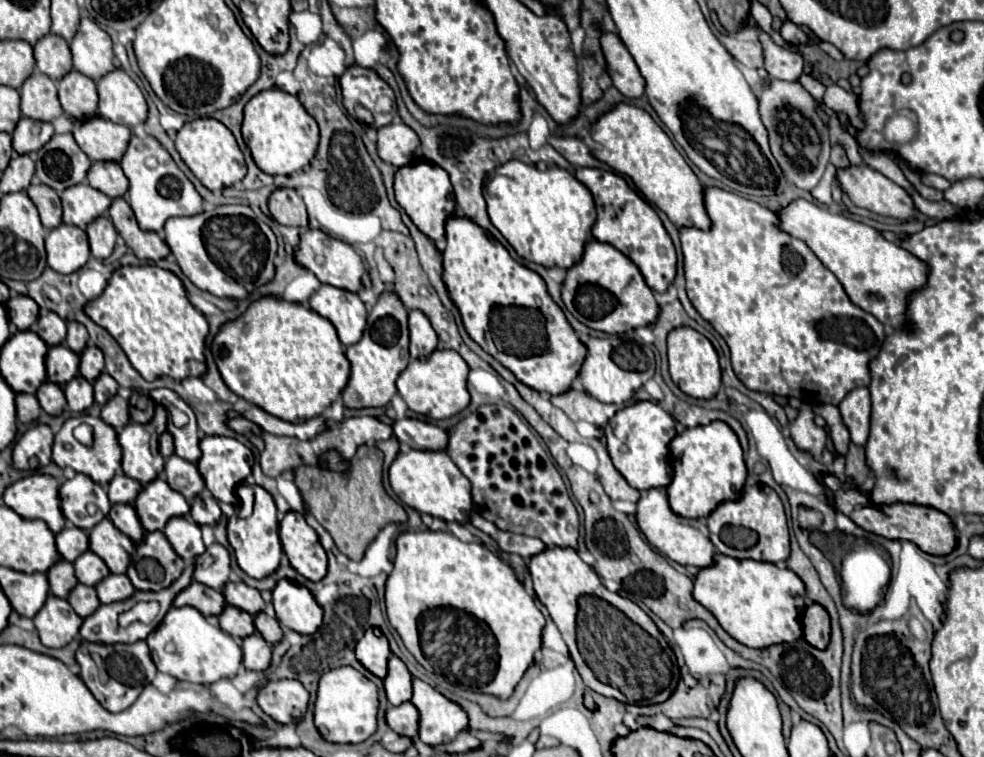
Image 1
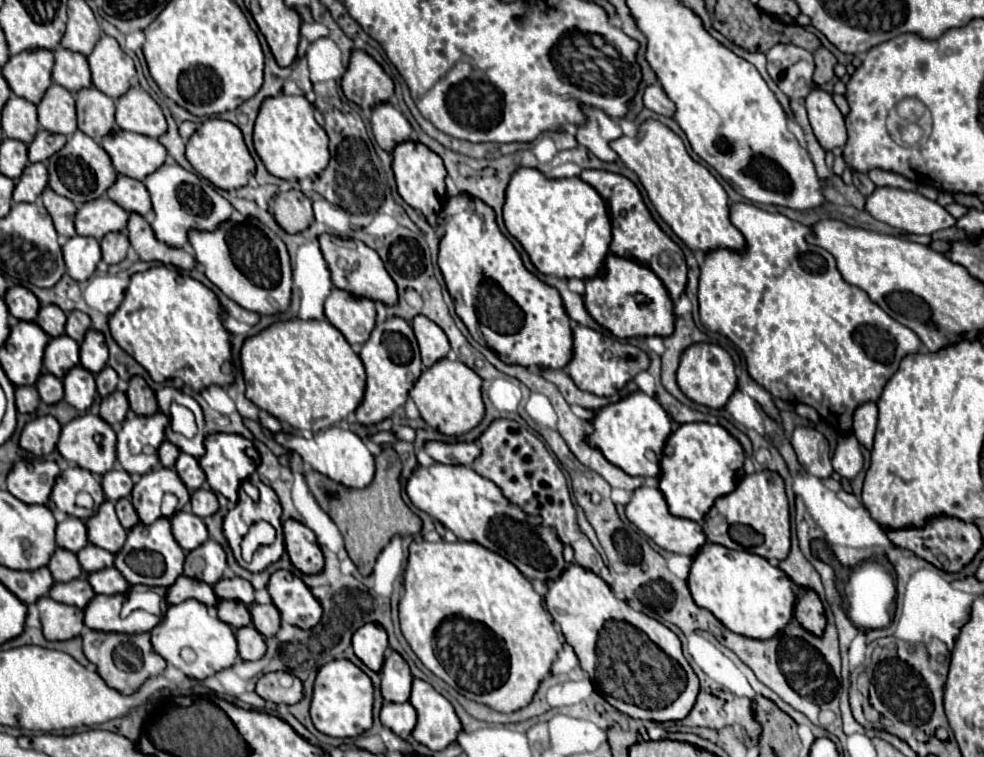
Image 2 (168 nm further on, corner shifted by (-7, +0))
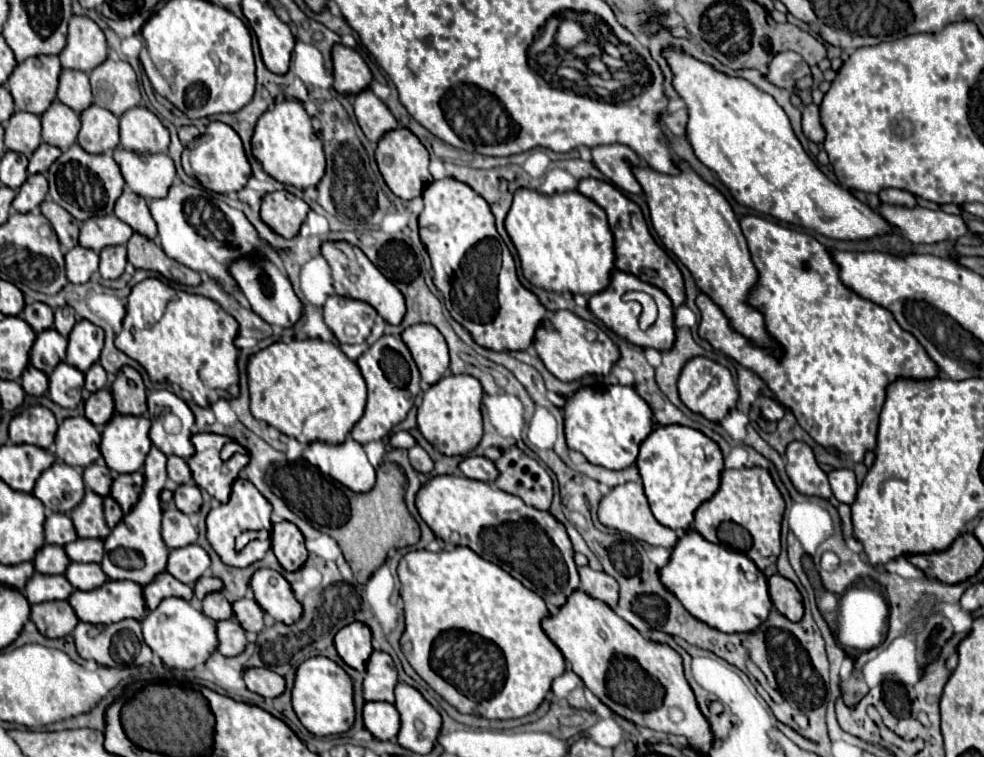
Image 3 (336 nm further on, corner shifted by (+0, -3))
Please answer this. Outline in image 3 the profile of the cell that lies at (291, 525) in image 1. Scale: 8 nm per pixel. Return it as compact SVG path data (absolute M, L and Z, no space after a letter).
M290 521L276 523L272 527L270 539L272 539L272 551L276 553L280 565L286 571L298 571L306 563L308 551L304 547L304 535L296 525L292 525Z

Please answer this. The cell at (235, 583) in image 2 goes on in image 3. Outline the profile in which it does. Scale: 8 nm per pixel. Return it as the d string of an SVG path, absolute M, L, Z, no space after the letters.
M206 575L206 577L200 577L198 581L196 581L196 585L194 585L194 597L198 599L198 601L202 601L204 599L204 595L208 595L208 593L214 593L214 591L222 591L222 581L218 579L218 577L212 577L212 575Z

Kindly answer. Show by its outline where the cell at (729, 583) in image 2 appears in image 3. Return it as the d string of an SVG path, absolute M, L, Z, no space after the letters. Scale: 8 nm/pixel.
M696 531L678 539L668 565L660 569L660 579L688 613L722 633L752 633L768 619L772 609L768 579L754 561L744 553L706 541Z

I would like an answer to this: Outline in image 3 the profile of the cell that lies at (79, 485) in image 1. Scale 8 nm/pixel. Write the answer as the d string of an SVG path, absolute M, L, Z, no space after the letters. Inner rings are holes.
M54 463L40 475L32 495L54 513L70 513L84 499L84 491L84 479L74 467L66 463ZM64 493L70 493L70 499L62 499Z

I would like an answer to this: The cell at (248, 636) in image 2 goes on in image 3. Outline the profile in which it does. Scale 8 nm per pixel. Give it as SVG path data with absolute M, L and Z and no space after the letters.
M220 621L218 623L218 651L226 657L236 657L244 651L248 639L244 635L244 629L236 621Z

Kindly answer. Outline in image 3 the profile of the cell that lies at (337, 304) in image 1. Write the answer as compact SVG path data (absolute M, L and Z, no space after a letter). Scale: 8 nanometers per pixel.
M330 295L322 307L324 323L340 343L364 343L376 319L376 309L364 301Z

